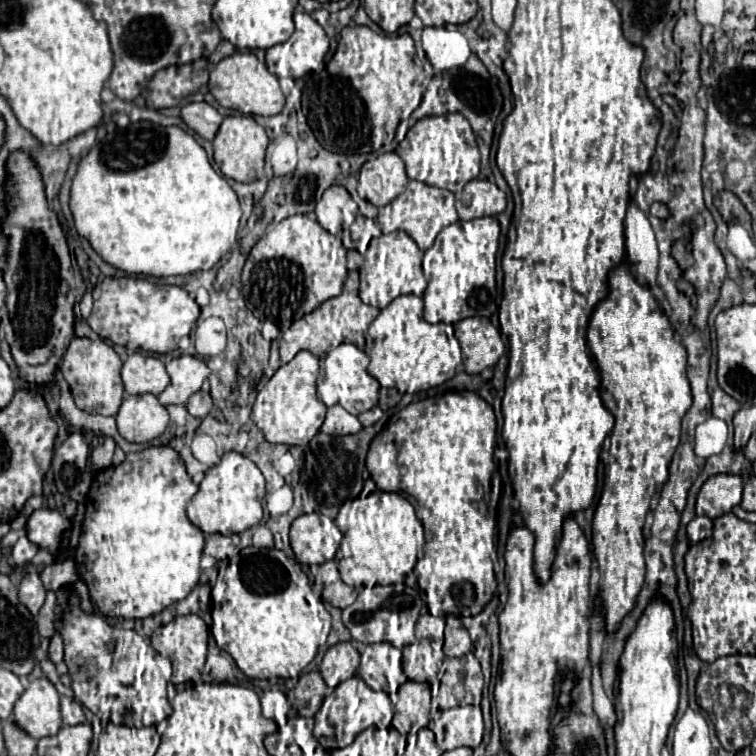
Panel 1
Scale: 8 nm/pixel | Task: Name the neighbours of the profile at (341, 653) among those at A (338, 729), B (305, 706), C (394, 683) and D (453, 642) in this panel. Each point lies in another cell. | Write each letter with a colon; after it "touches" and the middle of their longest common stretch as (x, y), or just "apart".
A: touches (344, 681)
B: touches (322, 678)
C: touches (359, 662)
D: apart

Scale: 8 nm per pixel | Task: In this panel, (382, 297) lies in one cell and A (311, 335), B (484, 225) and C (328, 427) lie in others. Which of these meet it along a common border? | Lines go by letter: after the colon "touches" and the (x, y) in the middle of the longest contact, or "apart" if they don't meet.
A: touches (368, 304)
B: touches (423, 274)
C: apart

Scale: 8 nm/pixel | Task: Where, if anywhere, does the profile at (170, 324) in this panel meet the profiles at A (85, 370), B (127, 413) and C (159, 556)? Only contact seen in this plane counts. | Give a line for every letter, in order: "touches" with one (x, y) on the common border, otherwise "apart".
A: touches (108, 342)
B: apart
C: apart

